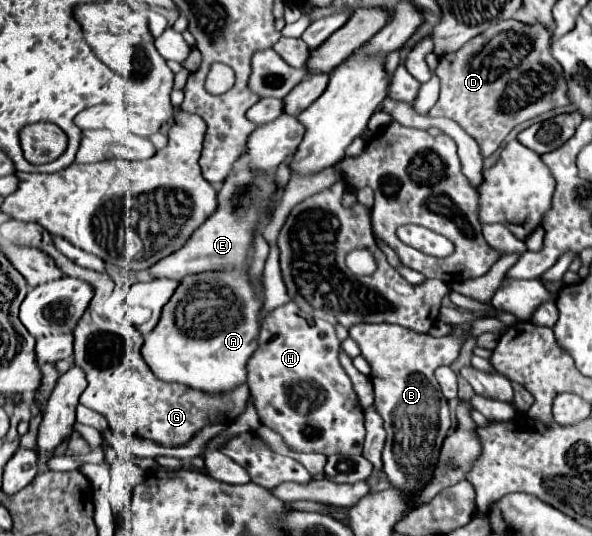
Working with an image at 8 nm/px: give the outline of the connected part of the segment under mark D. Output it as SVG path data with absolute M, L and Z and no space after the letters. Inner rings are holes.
M508 19L486 29L482 35L476 35L458 51L446 53L444 57L440 57L440 63L436 67L436 75L440 77L442 87L438 101L430 111L430 117L448 117L456 121L468 135L478 141L478 145L482 147L482 155L490 157L516 125L530 121L550 109L570 105L562 65L548 53L550 43L552 31L548 33L542 23L530 25L516 19Z

